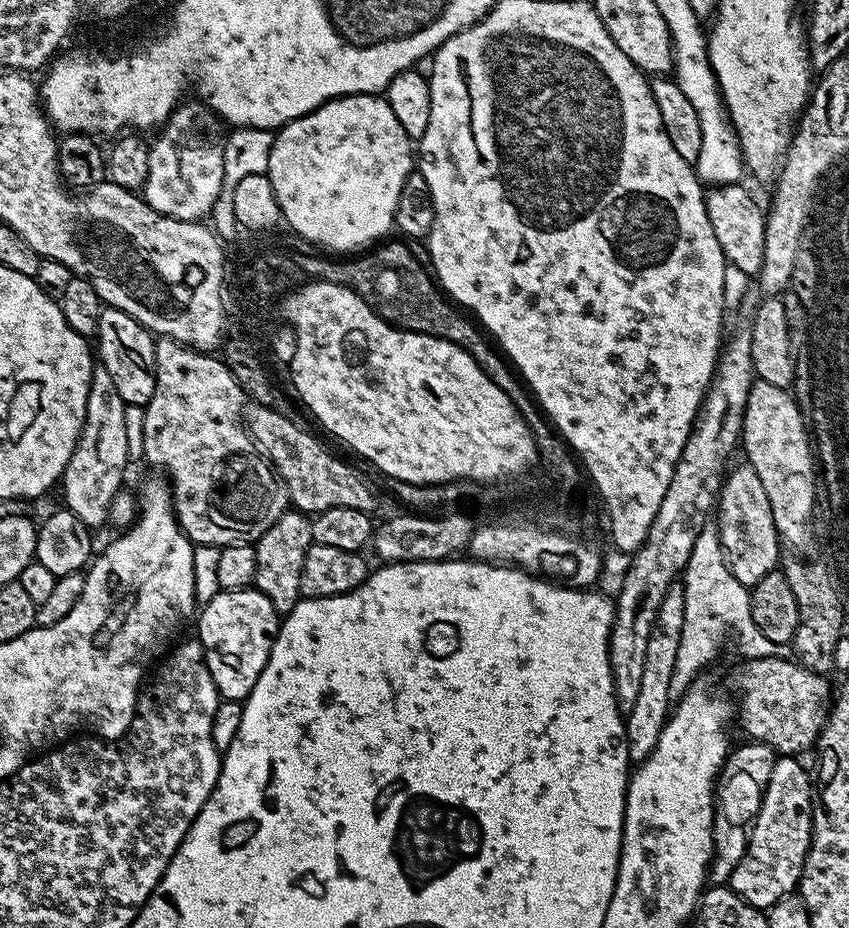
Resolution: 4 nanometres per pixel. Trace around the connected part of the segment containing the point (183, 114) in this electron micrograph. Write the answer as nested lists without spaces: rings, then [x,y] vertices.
[[[181,103],[180,109],[169,115],[159,129],[160,137],[151,141],[148,150],[150,170],[142,189],[144,201],[158,214],[179,220],[203,221],[212,211],[212,206],[220,194],[223,180],[223,150],[225,141],[220,134],[221,121],[207,107]]]

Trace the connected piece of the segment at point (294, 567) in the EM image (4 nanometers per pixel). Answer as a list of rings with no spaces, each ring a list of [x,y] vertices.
[[[289,510],[262,534],[260,540],[255,541],[256,550],[256,579],[254,586],[274,606],[278,614],[287,614],[294,610],[294,606],[301,600],[300,579],[302,578],[302,562],[306,562],[308,547],[312,542],[312,521],[303,512]]]

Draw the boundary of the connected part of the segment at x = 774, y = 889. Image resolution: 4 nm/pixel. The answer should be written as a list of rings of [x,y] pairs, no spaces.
[[[792,754],[777,755],[768,789],[764,792],[764,801],[754,823],[748,833],[748,849],[738,866],[732,871],[730,887],[733,892],[743,896],[745,902],[755,908],[766,910],[782,897],[795,893],[800,883],[802,866],[812,844],[812,801],[814,799],[814,784],[808,781],[808,772],[799,764]]]

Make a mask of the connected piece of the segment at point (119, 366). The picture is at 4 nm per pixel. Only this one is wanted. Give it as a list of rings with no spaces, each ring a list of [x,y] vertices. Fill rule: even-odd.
[[[105,307],[98,318],[98,330],[94,337],[95,343],[100,343],[98,356],[102,359],[102,367],[110,370],[110,379],[122,394],[125,405],[148,404],[154,394],[156,385],[156,340],[153,333],[140,325],[117,308]]]

